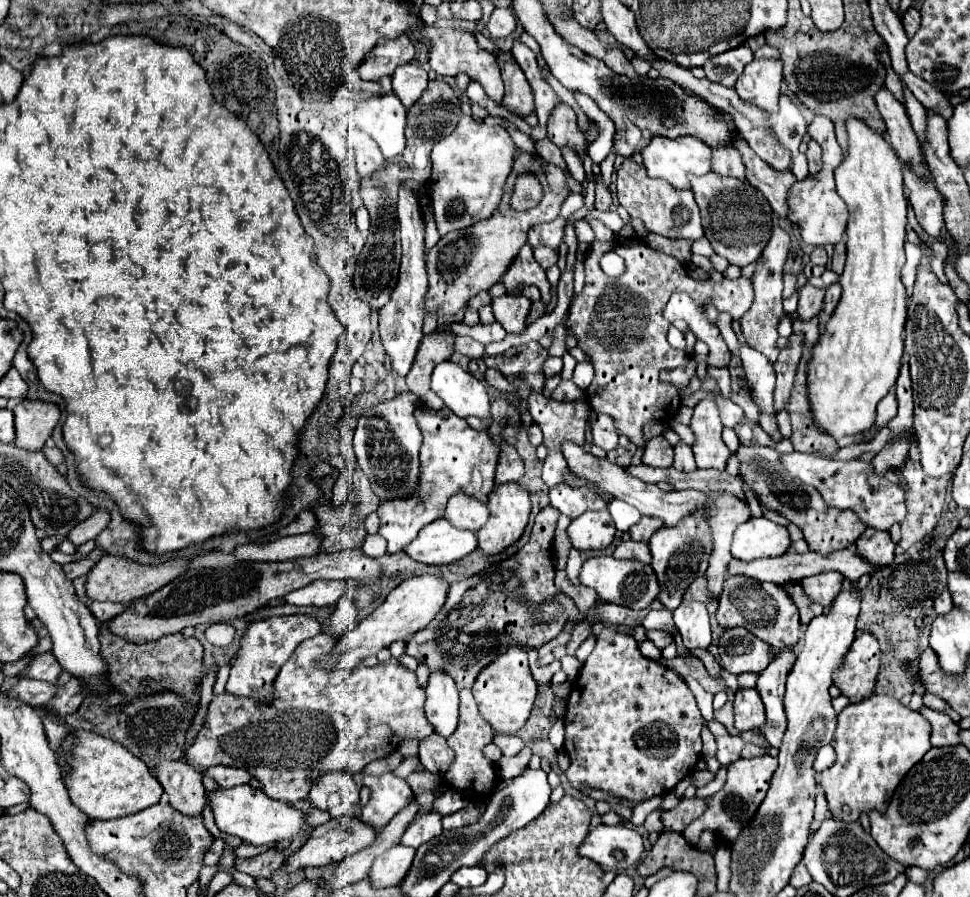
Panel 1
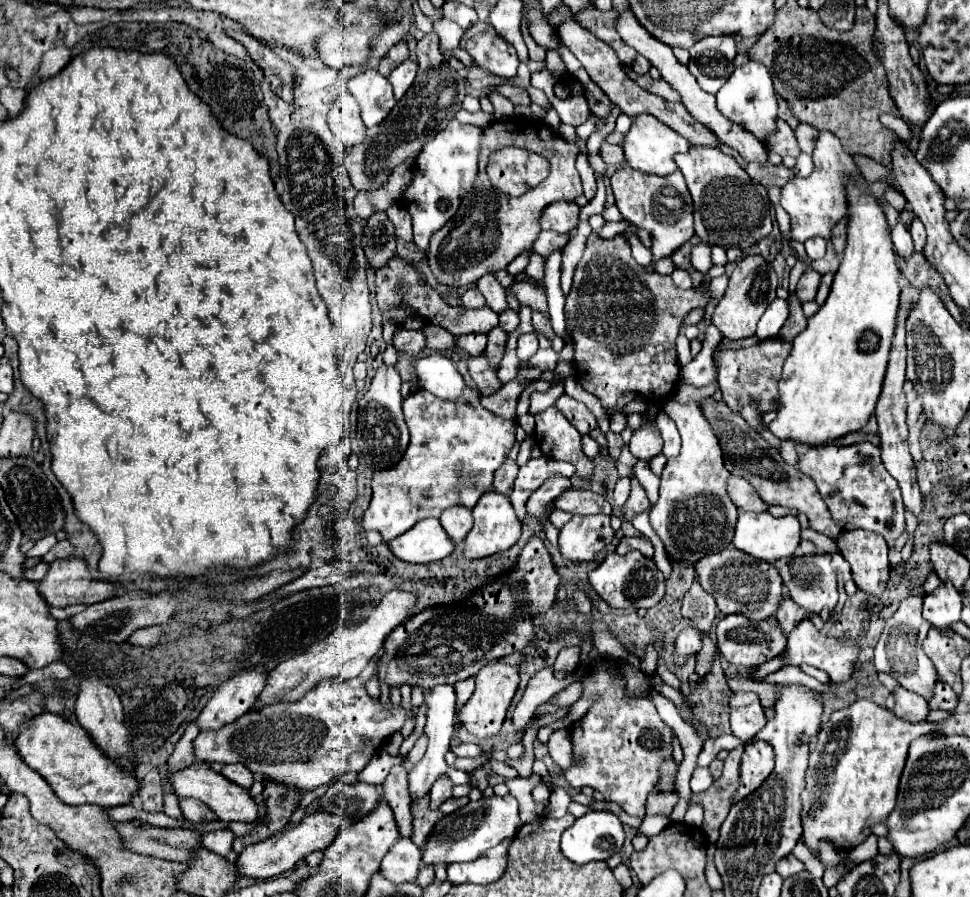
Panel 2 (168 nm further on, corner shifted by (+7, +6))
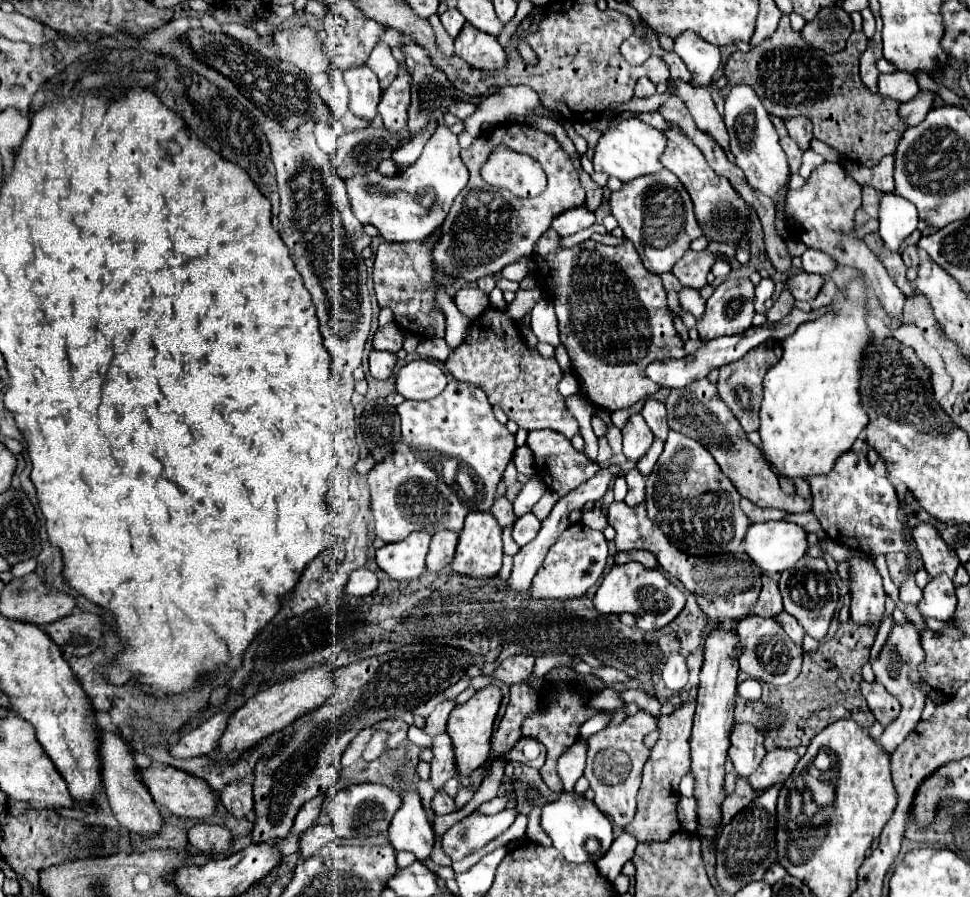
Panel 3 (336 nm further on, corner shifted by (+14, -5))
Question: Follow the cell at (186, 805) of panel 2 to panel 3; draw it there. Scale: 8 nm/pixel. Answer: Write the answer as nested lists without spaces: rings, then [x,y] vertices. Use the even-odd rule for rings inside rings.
[[[207,823],[193,825],[187,831],[187,837],[189,837],[189,843],[195,849],[199,849],[203,853],[209,853],[209,855],[227,853],[229,845],[231,845],[229,829],[219,827],[219,825],[207,825]]]

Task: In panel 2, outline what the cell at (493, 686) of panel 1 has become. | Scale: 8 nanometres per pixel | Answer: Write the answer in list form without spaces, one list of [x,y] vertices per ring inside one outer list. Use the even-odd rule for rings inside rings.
[[[502,662],[486,664],[476,674],[476,690],[474,690],[472,698],[468,700],[468,704],[460,710],[458,722],[464,728],[468,728],[480,740],[498,734],[500,728],[502,728],[502,722],[506,718],[506,712],[510,708],[510,702],[512,702],[512,698],[514,698],[514,694],[518,690],[518,684],[520,684],[520,670],[518,670],[518,666],[510,666],[510,664],[502,664]]]

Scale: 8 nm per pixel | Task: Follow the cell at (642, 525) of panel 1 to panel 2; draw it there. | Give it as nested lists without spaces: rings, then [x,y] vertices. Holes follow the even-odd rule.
[[[632,478],[632,492],[630,492],[630,498],[628,498],[626,506],[624,506],[624,520],[630,522],[634,516],[638,516],[642,512],[648,512],[650,508],[652,506],[650,506],[650,502],[646,498],[644,488],[636,482],[636,478]]]

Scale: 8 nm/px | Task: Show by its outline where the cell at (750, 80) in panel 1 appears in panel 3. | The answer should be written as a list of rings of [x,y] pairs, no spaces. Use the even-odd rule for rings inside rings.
[[[737,85],[725,99],[725,125],[729,131],[729,151],[735,155],[735,163],[743,169],[747,183],[759,193],[773,199],[777,211],[783,215],[785,199],[789,189],[789,163],[787,155],[779,145],[779,135],[765,111],[761,99],[749,85]]]

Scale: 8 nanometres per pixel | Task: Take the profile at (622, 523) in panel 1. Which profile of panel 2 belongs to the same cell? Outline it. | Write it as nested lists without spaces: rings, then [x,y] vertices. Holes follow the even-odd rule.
[[[624,478],[624,480],[618,480],[616,486],[614,486],[614,492],[612,492],[612,502],[614,502],[614,508],[618,512],[622,512],[626,500],[628,500],[628,494],[630,494],[630,480]]]

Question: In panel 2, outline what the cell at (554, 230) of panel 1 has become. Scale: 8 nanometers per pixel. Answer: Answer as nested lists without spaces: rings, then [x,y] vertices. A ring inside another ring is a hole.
[[[552,202],[540,214],[540,228],[558,234],[568,234],[578,224],[578,204],[576,202]]]

